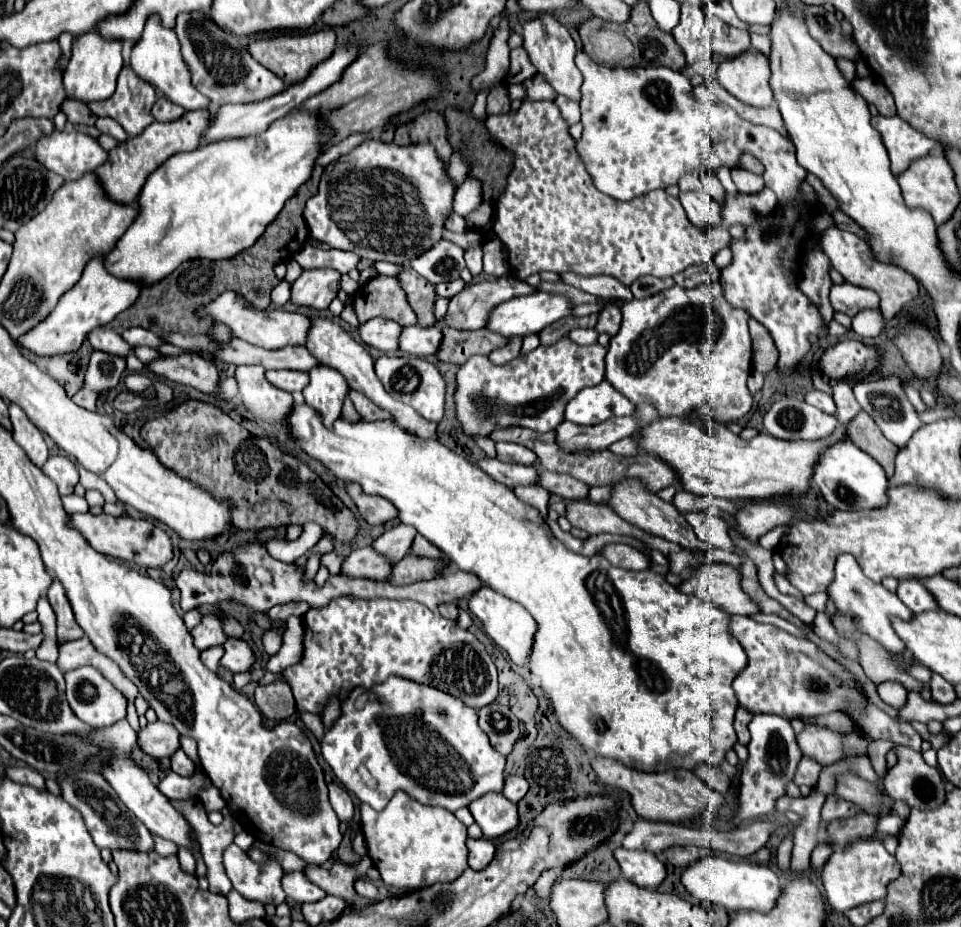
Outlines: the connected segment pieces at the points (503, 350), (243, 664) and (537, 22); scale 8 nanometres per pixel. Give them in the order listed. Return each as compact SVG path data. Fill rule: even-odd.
M508 337L508 343L504 347L498 347L494 349L488 359L492 359L492 363L508 363L512 361L516 355L520 355L520 349L522 349L522 337Z
M228 637L228 641L224 643L224 659L222 659L222 667L230 669L232 673L242 673L242 671L250 671L252 665L256 663L256 655L250 649L250 645L242 639L232 639Z
M544 13L532 21L526 21L522 25L522 47L526 49L530 63L536 67L536 71L540 75L544 75L544 79L556 89L556 93L562 93L566 97L572 97L576 101L580 101L580 85L582 85L582 75L574 63L576 57L576 43L570 37L568 29L552 15L552 13Z

